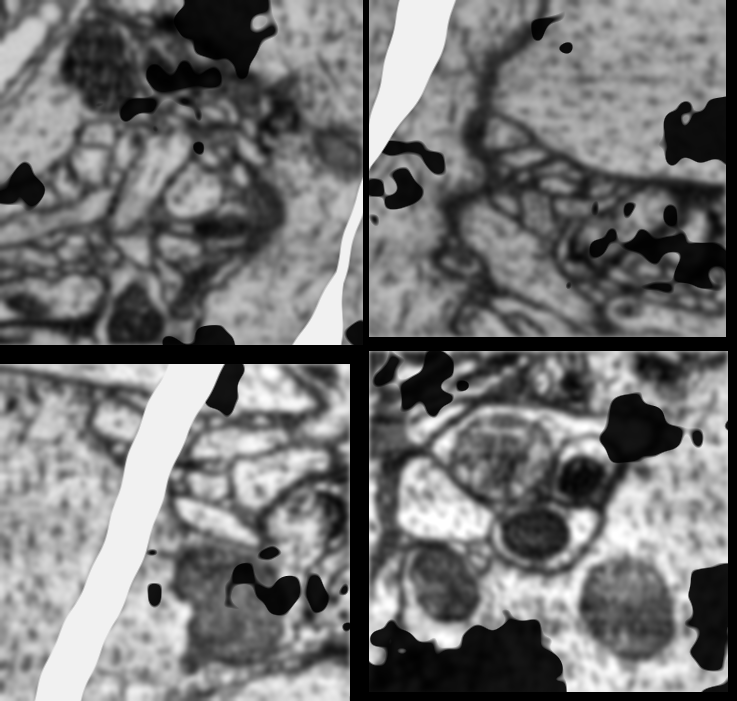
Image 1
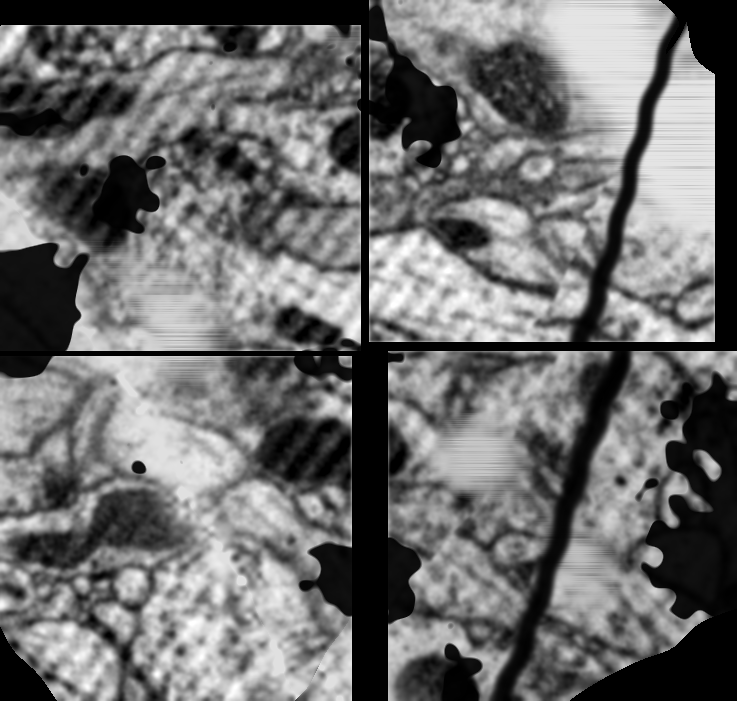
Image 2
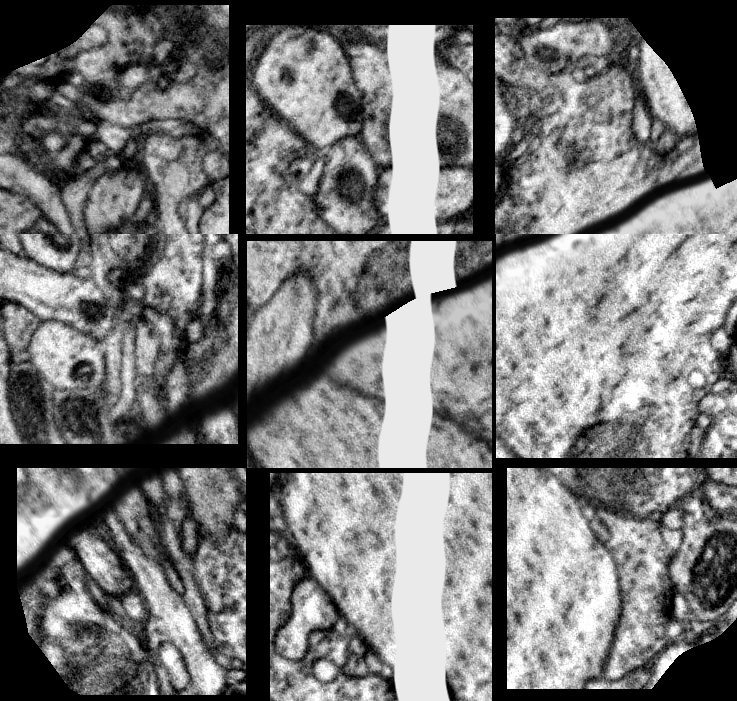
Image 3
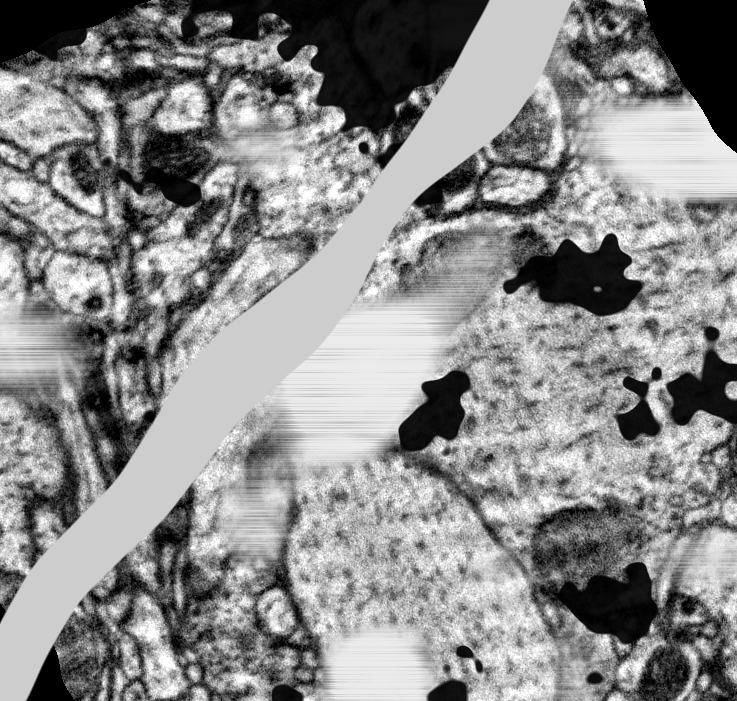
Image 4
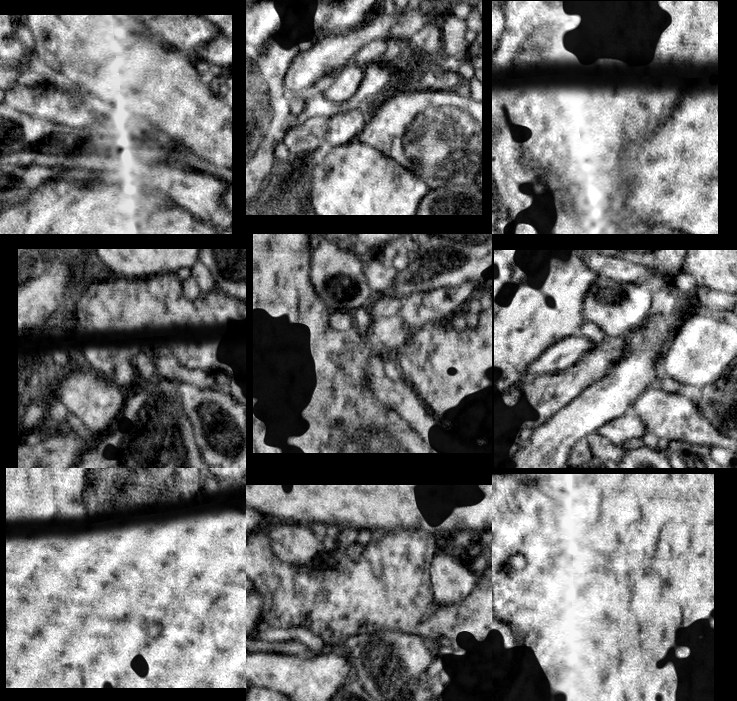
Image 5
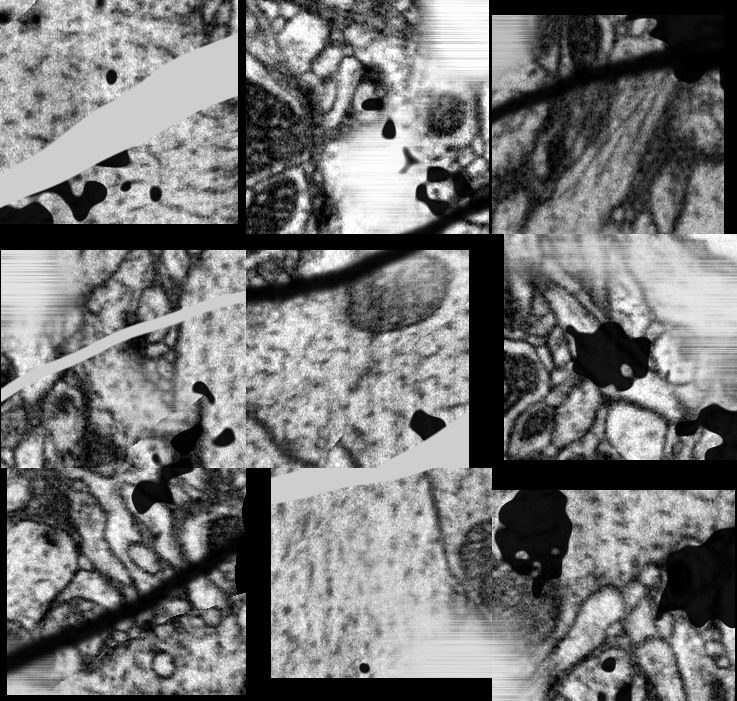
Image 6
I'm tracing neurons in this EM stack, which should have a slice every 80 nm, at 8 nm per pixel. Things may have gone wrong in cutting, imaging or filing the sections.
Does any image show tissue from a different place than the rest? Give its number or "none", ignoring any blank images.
2

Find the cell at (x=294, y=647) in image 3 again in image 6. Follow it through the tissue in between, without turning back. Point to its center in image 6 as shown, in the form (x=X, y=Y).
(x=151, y=307)

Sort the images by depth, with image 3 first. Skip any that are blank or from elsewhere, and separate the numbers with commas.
3, 4, 5, 6, 1

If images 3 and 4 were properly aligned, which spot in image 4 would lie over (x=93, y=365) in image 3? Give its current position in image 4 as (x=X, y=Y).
(x=102, y=302)

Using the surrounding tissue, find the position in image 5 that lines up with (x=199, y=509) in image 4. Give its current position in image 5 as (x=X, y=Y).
(x=146, y=108)

